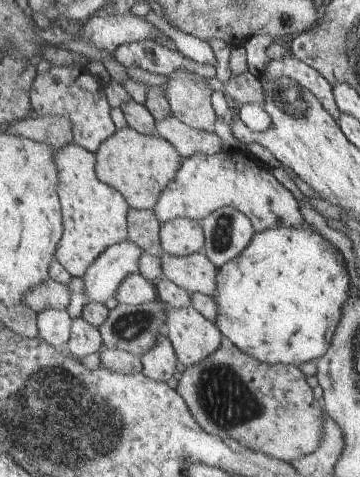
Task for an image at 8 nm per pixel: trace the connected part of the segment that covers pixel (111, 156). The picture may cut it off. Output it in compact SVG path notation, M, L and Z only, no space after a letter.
M129 126L119 129L108 138L96 157L96 175L104 183L120 190L130 208L137 210L154 209L157 206L165 189L176 181L185 159L169 139L159 134L144 135Z

